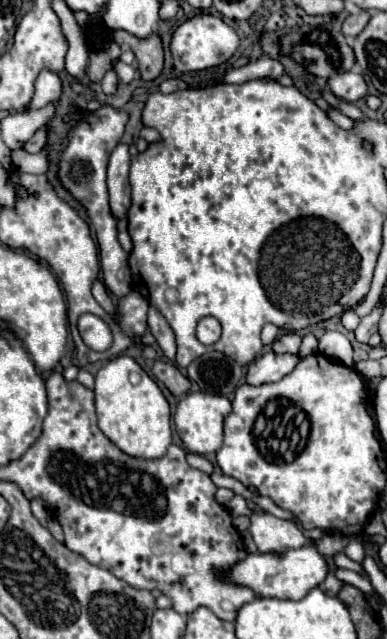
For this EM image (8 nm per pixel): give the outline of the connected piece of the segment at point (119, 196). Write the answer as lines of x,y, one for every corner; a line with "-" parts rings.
118,144
110,154
108,162
108,194
110,194
110,208
116,218
126,216
130,206
130,184
128,184
128,170
130,170
130,152
128,144

